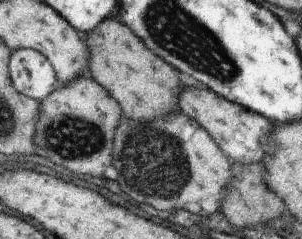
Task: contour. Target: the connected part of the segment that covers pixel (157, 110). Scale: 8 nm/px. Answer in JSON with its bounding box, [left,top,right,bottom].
[82,17,190,122]

